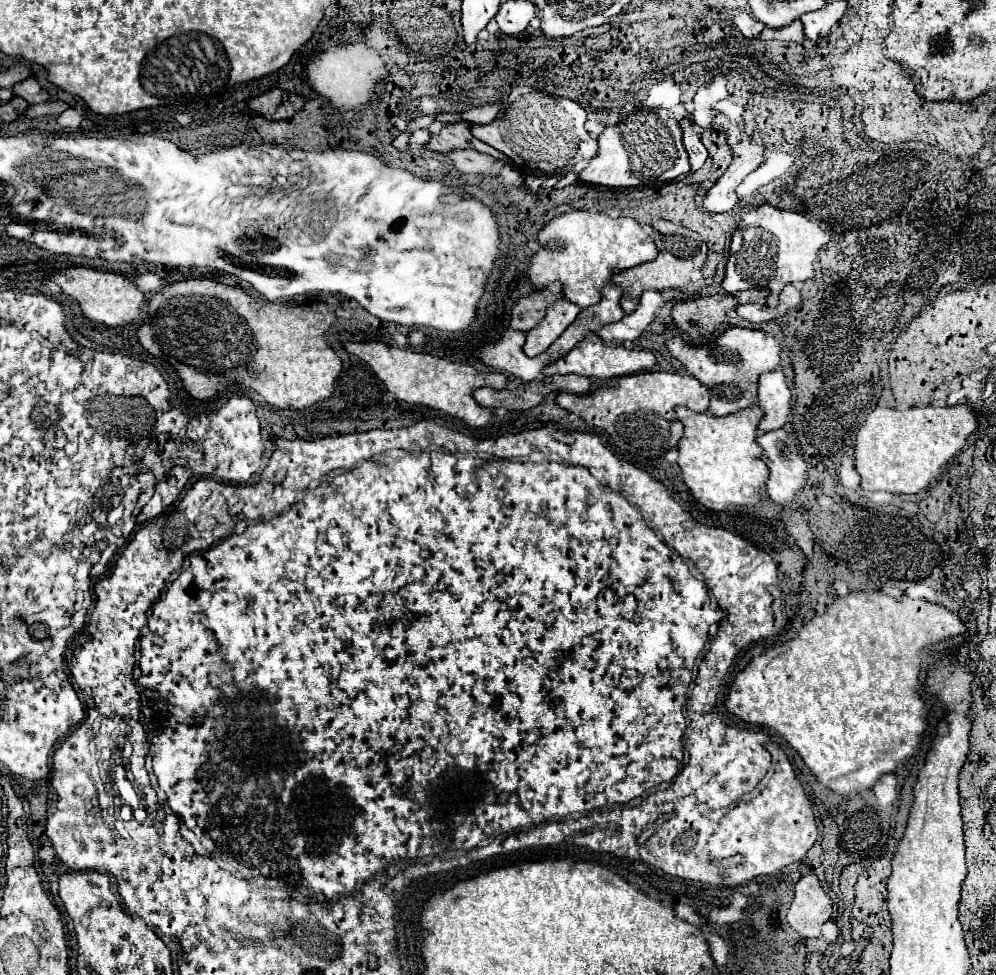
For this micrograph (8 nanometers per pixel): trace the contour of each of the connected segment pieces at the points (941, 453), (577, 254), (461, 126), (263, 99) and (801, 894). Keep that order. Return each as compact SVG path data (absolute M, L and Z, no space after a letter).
M967 404L957 406L923 406L905 412L893 408L875 408L861 430L855 444L855 468L861 476L863 490L881 490L889 494L919 494L933 480L937 482L949 460L959 454L967 438L977 430L977 418Z
M575 210L553 218L537 236L541 250L531 256L529 278L545 290L551 282L565 284L567 300L589 308L601 302L603 286L611 282L613 274L657 258L657 246L643 226L633 218L611 218L603 212Z
M455 122L455 124L445 124L439 134L431 134L427 148L437 152L449 152L455 148L471 148L471 140L473 140L471 124Z
M273 88L257 98L251 98L249 106L255 112L263 114L267 120L283 120L283 118L291 118L297 112L301 112L305 106L305 98L295 92Z
M803 876L795 886L794 898L787 912L787 922L793 930L799 932L801 938L817 938L821 936L821 926L831 918L831 898L821 888L817 876Z

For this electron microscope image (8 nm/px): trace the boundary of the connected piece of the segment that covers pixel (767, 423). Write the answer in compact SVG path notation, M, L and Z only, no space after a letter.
M767 372L759 378L759 406L765 410L759 422L759 434L783 428L791 412L791 390L785 382L783 372Z

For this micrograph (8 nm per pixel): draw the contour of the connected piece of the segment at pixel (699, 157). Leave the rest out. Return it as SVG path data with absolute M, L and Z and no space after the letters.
M700 145L700 147L696 148L696 151L687 151L687 153L691 165L690 172L693 173L697 168L700 168L705 163L707 159L707 150L705 150L703 145Z

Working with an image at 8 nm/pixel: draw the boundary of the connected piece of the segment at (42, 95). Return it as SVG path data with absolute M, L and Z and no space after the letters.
M35 76L19 82L15 88L13 88L15 96L21 96L23 100L27 100L29 104L39 104L39 102L47 102L49 100L49 92L41 88L41 84L37 82Z

